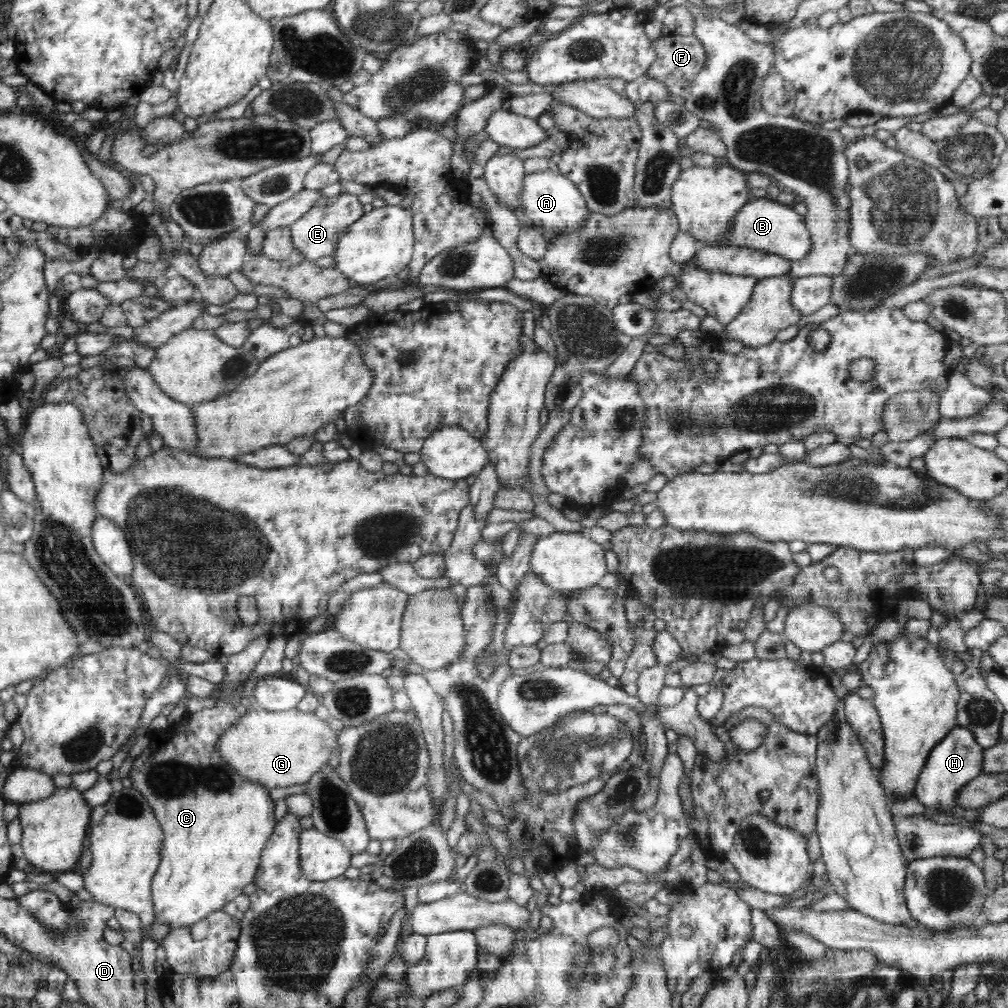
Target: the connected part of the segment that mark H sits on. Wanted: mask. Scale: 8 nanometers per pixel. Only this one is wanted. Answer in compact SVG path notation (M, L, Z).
M955 726L943 740L936 745L926 759L924 768L916 779L914 796L931 812L940 808L948 810L956 806L959 790L982 774L985 747L980 746L971 730Z

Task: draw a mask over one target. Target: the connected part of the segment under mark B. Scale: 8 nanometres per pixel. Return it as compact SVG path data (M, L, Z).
M766 197L751 198L738 210L732 220L728 236L718 245L739 246L774 253L786 260L794 261L808 256L812 241L805 217L795 212L793 205L784 205Z

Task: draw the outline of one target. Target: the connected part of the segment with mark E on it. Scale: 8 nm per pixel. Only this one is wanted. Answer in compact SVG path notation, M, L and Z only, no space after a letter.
M343 193L338 196L322 197L312 208L308 209L302 218L289 226L293 245L308 261L318 260L322 256L334 257L338 240L342 238L342 234L364 214L362 207L363 205L354 194Z

